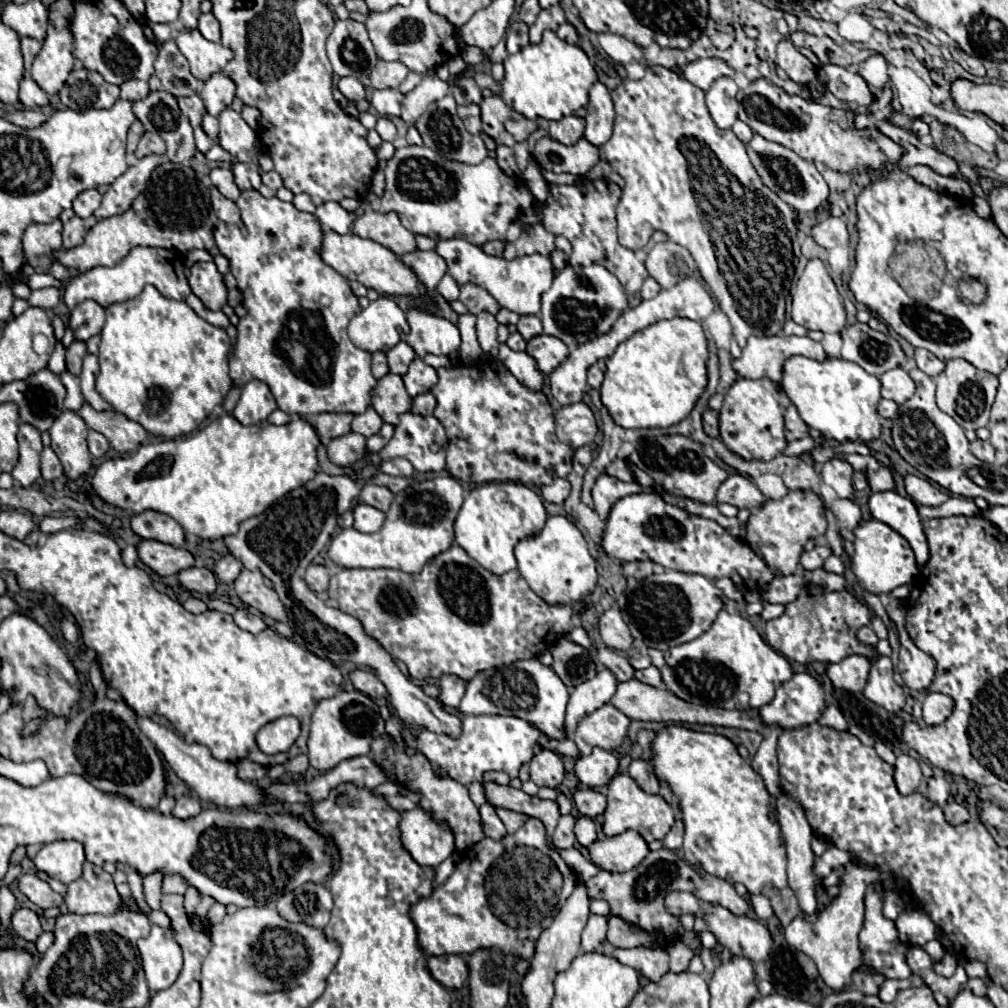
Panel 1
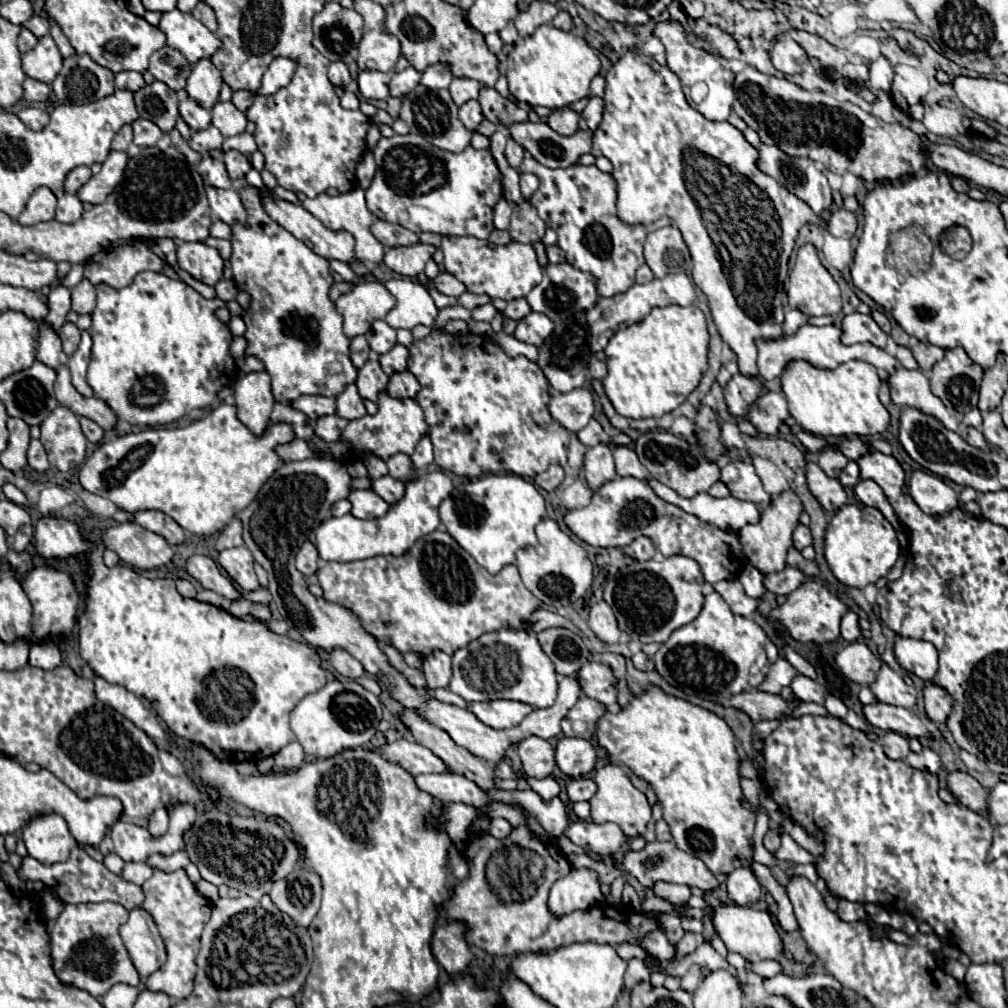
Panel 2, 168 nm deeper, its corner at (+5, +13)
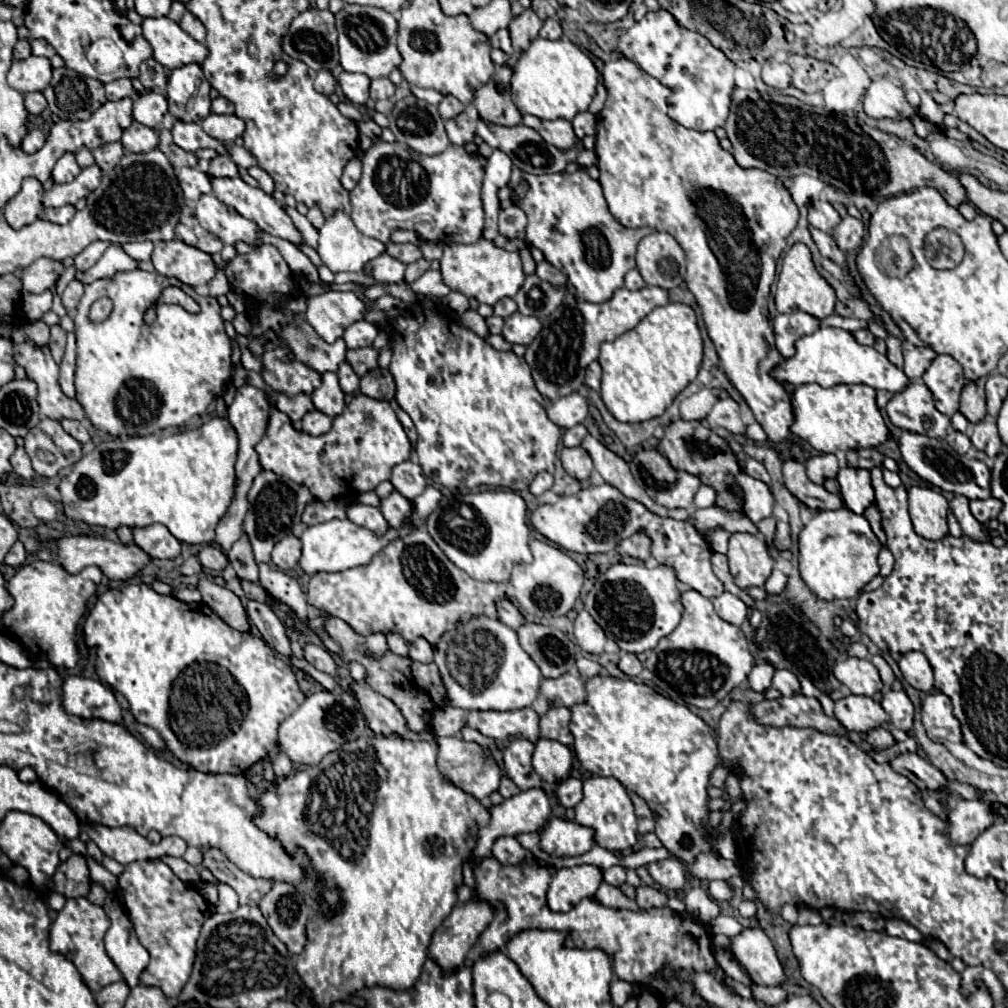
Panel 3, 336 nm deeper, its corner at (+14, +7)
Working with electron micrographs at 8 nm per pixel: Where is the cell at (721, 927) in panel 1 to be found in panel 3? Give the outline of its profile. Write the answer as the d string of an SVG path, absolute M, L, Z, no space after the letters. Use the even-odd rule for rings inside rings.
M746 927L738 935L732 935L728 951L746 969L752 983L774 987L784 981L784 969L774 945L760 927Z

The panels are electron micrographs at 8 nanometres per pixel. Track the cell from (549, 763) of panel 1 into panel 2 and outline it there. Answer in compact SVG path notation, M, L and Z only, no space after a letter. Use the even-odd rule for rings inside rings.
M527 737L519 743L519 757L529 777L545 779L555 769L555 751L549 741L541 737Z

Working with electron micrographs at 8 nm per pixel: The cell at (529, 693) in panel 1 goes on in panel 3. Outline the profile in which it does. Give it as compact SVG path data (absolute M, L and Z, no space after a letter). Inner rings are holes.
M470 619L470 623L462 623L442 635L440 643L434 647L434 663L440 669L446 703L450 707L466 711L514 711L532 707L540 695L542 673L538 665L522 649L516 631L498 619Z

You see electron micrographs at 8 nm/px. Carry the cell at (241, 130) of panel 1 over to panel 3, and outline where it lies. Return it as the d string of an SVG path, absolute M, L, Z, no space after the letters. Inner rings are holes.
M210 113L206 119L202 119L200 125L210 137L214 137L218 141L226 141L226 143L232 143L244 131L244 123L236 115Z

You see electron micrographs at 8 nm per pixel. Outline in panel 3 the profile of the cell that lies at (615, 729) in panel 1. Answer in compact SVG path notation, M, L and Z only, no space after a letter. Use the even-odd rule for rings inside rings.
M550 707L550 711L540 717L540 735L544 739L554 739L570 747L574 743L574 737L568 729L568 723L570 723L568 707Z

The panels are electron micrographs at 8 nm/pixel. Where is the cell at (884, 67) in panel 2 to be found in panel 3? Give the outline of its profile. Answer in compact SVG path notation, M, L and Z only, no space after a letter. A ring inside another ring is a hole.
M880 77L870 83L864 95L864 111L876 119L912 119L916 115L904 97L904 89L888 77Z

